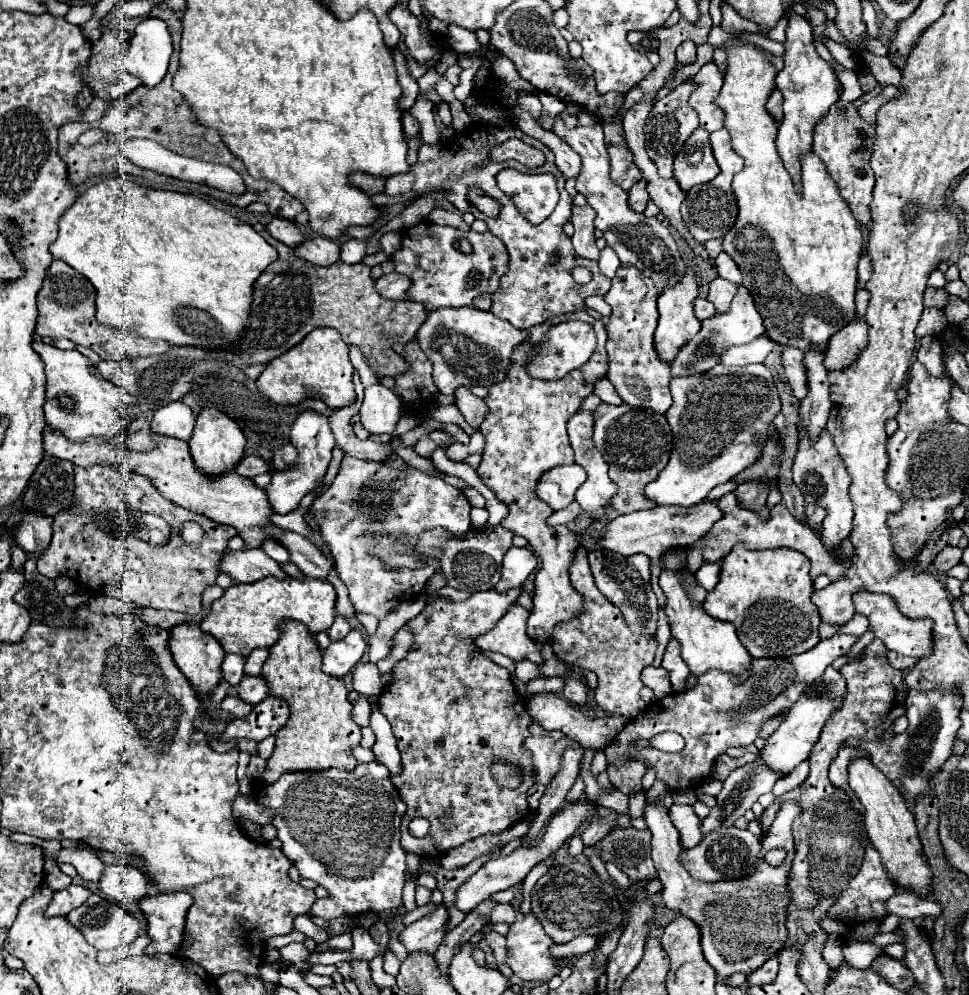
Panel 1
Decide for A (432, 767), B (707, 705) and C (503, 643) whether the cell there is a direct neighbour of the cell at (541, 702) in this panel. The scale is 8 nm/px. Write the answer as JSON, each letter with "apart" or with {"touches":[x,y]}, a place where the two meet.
{"A":{"touches":[527,711]},"B":{"touches":[616,735]},"C":"apart"}

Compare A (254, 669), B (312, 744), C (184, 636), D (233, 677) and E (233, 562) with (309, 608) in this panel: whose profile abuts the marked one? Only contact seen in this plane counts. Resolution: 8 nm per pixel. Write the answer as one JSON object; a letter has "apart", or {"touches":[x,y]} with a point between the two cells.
{"A":{"touches":[257,648]},"B":{"touches":[297,622]},"C":{"touches":[214,637]},"D":{"touches":[237,654]},"E":{"touches":[260,578]}}

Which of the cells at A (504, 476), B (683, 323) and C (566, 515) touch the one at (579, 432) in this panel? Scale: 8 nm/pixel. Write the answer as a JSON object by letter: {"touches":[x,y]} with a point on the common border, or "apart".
{"A":{"touches":[568,436]},"B":"apart","C":{"touches":[579,505]}}

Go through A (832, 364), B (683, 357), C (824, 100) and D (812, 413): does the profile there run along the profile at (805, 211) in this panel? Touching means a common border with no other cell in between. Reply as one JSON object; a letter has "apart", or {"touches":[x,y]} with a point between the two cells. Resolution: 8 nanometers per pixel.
{"A":{"touches":[837,332]},"B":{"touches":[751,296]},"C":{"touches":[786,168]},"D":{"touches":[815,349]}}

